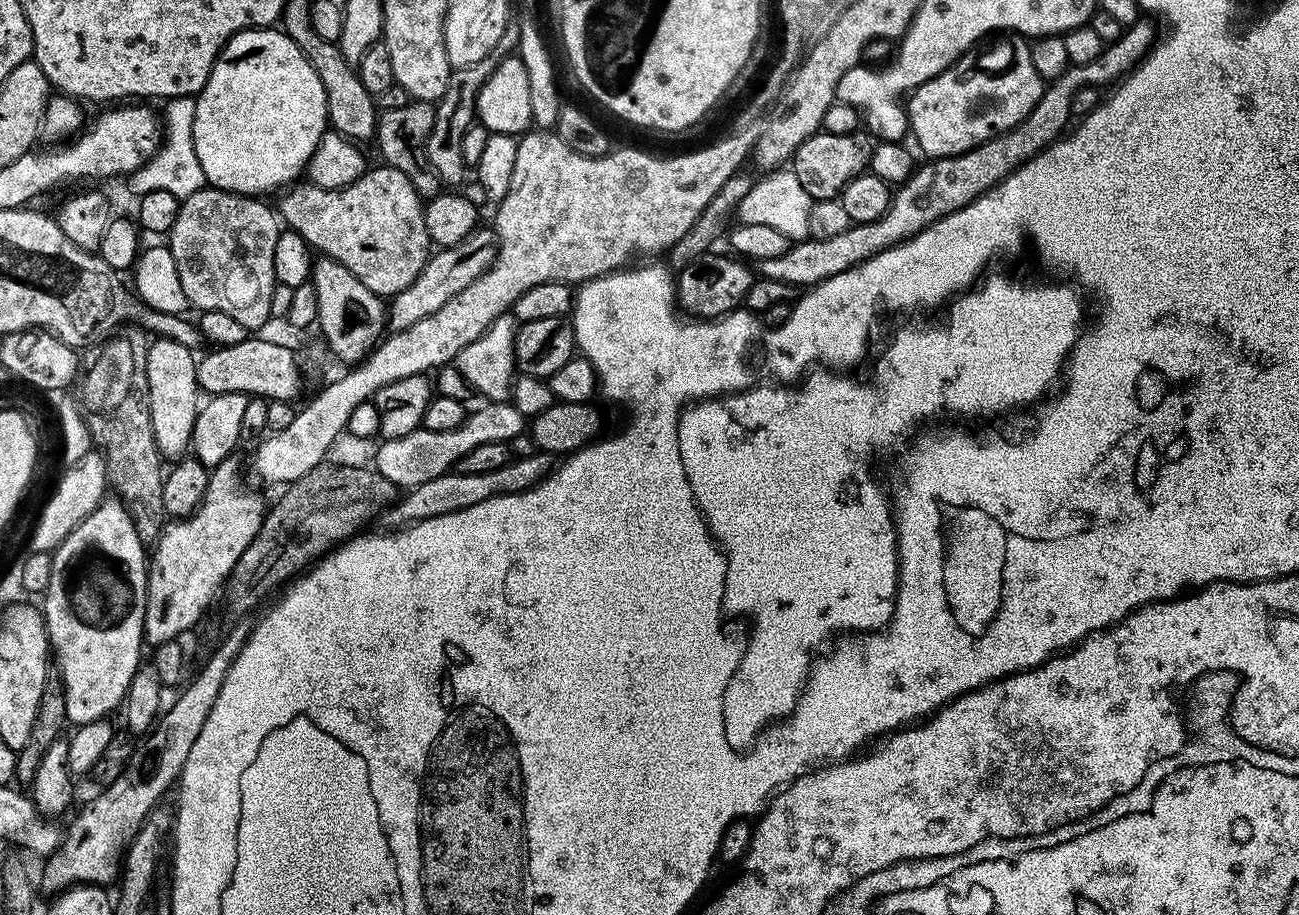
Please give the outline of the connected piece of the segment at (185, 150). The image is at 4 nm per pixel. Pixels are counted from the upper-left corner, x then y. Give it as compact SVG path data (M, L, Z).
M191 96L171 97L162 111L162 139L159 151L127 179L129 190L142 197L153 190L167 190L180 201L207 185L198 154L194 151L193 122L195 99Z

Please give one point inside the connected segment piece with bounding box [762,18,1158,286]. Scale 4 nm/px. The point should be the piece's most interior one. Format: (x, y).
(943, 184)

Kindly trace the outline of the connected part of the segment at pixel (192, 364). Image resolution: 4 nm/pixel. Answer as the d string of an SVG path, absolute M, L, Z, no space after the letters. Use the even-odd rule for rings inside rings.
M156 338L149 343L146 354L148 401L156 449L161 457L180 458L189 451L196 413L202 404L202 392L196 382L197 363L193 349L181 346L178 342Z

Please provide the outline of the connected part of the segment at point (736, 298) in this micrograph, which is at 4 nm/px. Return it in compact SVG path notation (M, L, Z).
M713 250L694 258L694 262L679 269L678 277L675 279L676 298L679 307L689 317L715 320L718 316L727 316L729 312L739 309L744 304L750 286L758 278L757 273L752 273L751 263L735 255L727 255L723 256L720 250Z

